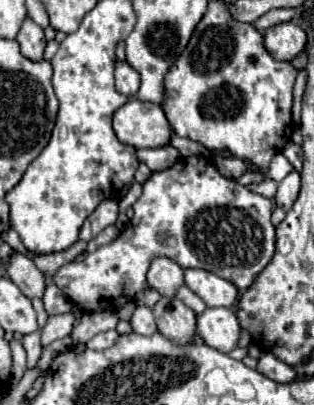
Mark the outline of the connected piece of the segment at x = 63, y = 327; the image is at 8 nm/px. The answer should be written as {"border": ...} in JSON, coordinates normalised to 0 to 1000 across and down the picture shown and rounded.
{"border":[[[201,773],[201,778],[156,778],[137,817],[131,817],[131,852],[162,852],[182,837],[201,837],[226,822],[232,812],[232,778]]]}

